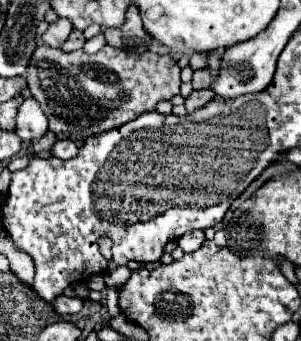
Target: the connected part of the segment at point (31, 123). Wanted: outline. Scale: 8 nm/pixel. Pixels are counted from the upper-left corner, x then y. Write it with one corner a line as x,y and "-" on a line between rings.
26,99
24,105
18,109
16,117
16,133
24,141
40,139
48,131
48,117
40,109
38,101

